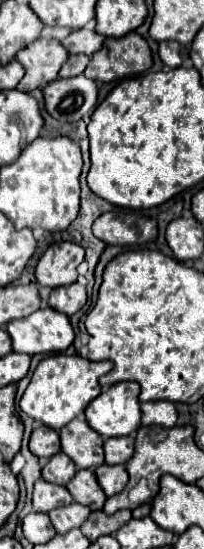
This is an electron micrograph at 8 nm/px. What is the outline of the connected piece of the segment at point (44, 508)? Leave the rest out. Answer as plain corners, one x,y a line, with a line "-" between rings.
38,479
34,483
34,497
32,497
34,511
48,513
56,507
64,507
64,505
70,505
70,503
72,503
72,495
66,487
48,483
44,479

